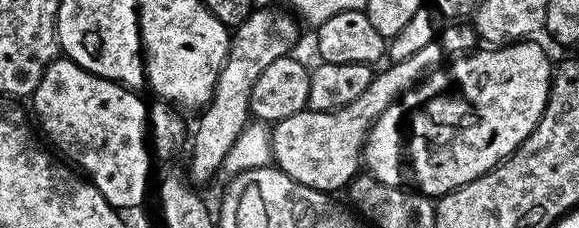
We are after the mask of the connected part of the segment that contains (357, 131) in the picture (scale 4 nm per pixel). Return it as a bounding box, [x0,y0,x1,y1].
[271,21,478,193]

